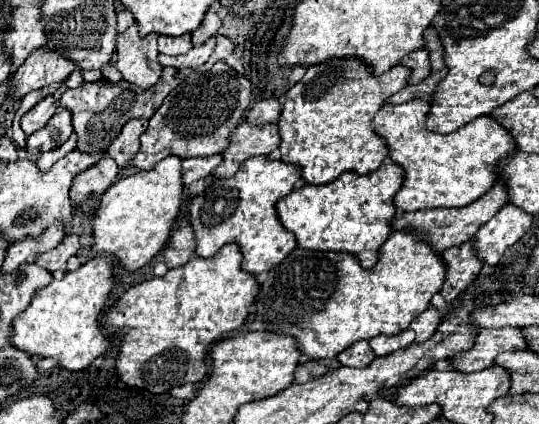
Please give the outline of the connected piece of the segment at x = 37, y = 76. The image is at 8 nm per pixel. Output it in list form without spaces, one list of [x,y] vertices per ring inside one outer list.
[[[36,49],[28,61],[20,67],[20,73],[16,73],[16,89],[20,89],[22,99],[26,93],[40,89],[50,83],[60,83],[68,79],[68,75],[74,71],[76,63],[56,51],[50,49]]]

